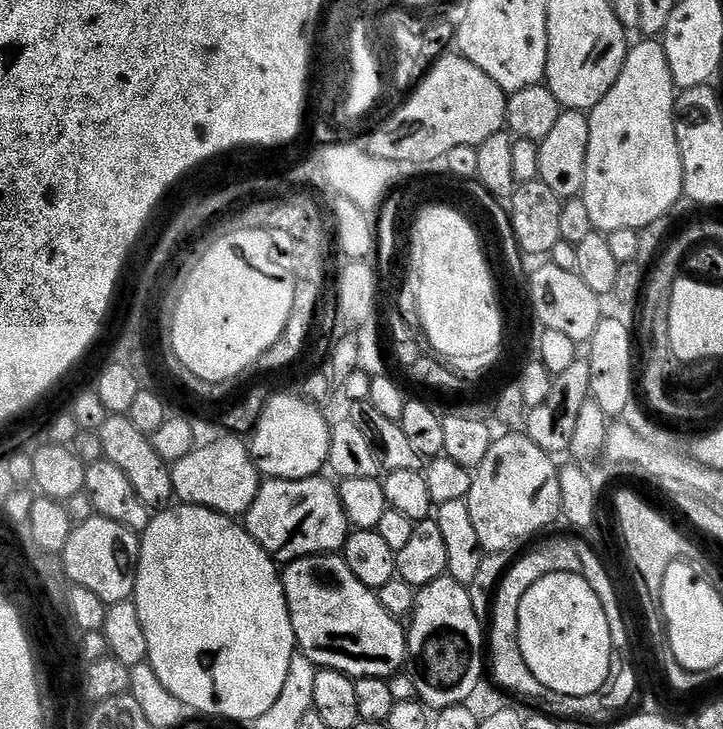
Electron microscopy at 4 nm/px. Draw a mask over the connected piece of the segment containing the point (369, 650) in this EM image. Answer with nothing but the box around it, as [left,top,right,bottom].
[282,555,409,680]

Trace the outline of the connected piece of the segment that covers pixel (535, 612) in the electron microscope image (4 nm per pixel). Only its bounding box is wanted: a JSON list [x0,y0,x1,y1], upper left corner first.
[518,572,614,696]

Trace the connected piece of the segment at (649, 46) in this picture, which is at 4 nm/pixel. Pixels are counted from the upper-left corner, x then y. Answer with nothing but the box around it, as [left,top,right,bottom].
[583,38,684,233]

